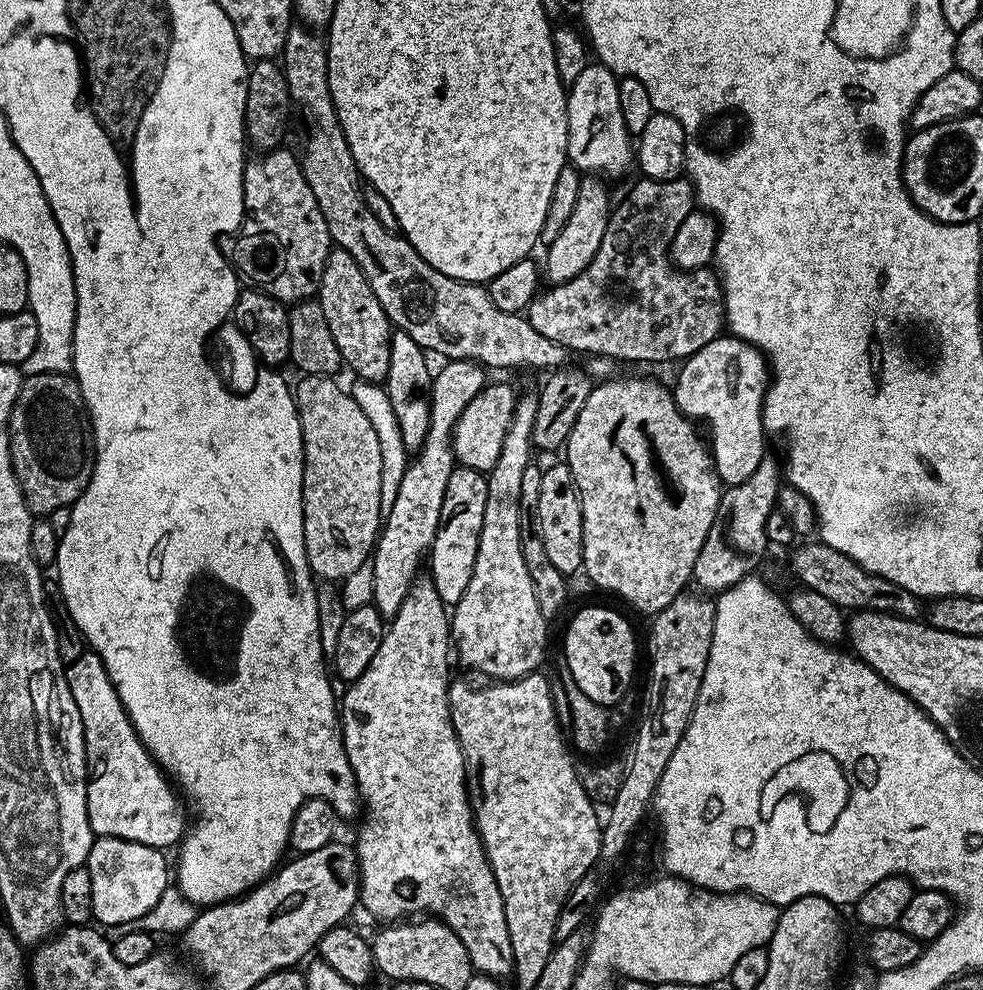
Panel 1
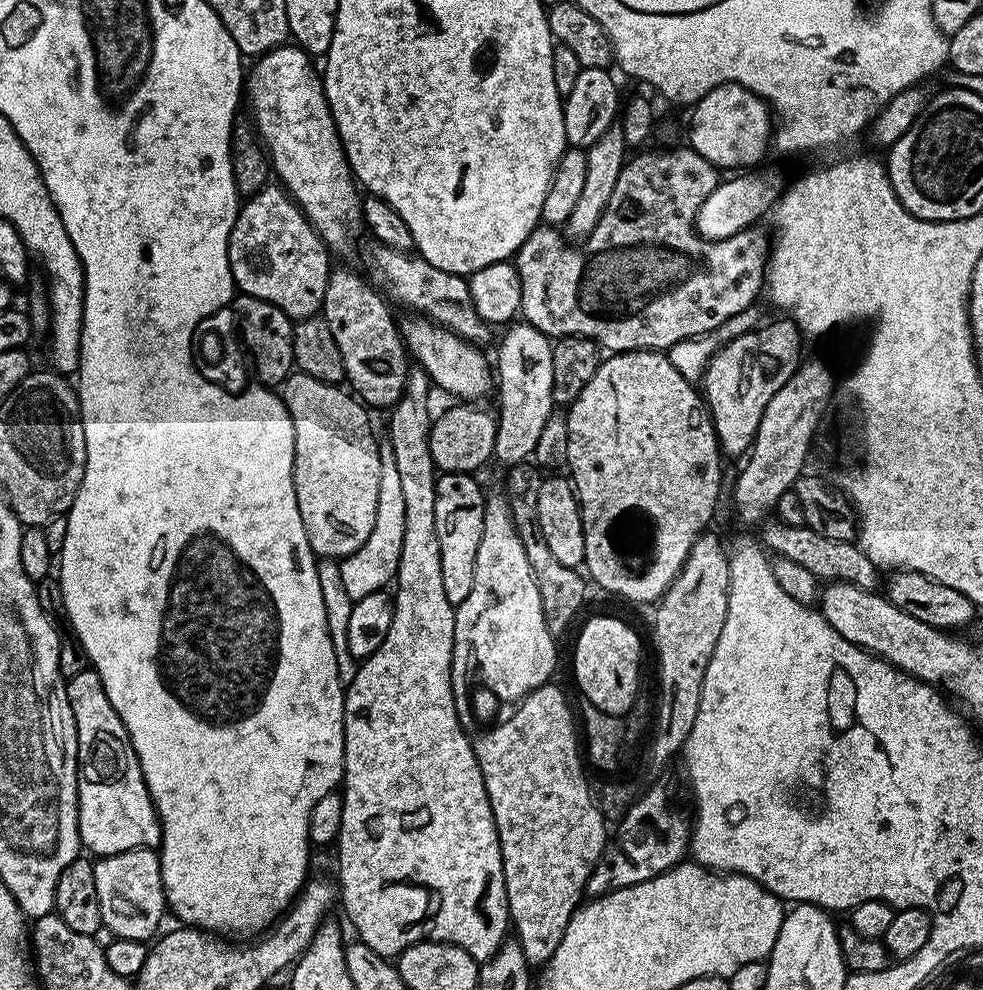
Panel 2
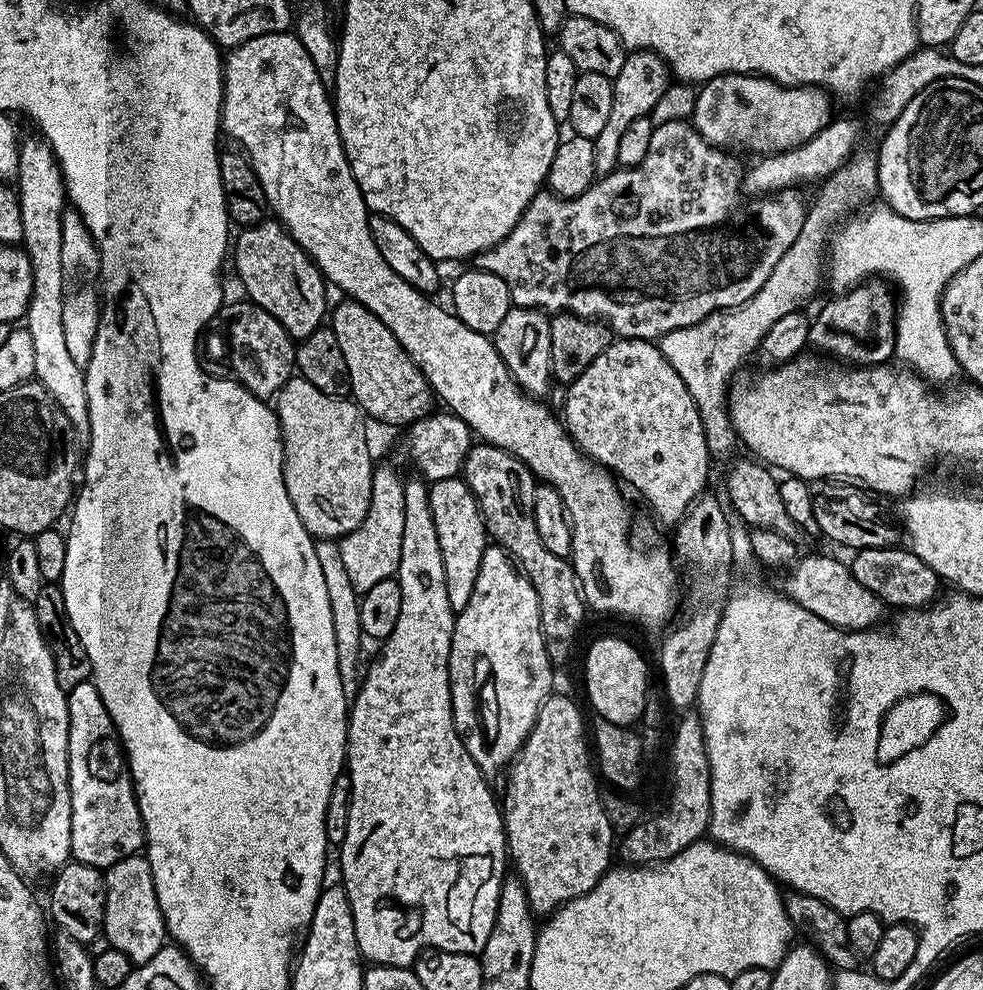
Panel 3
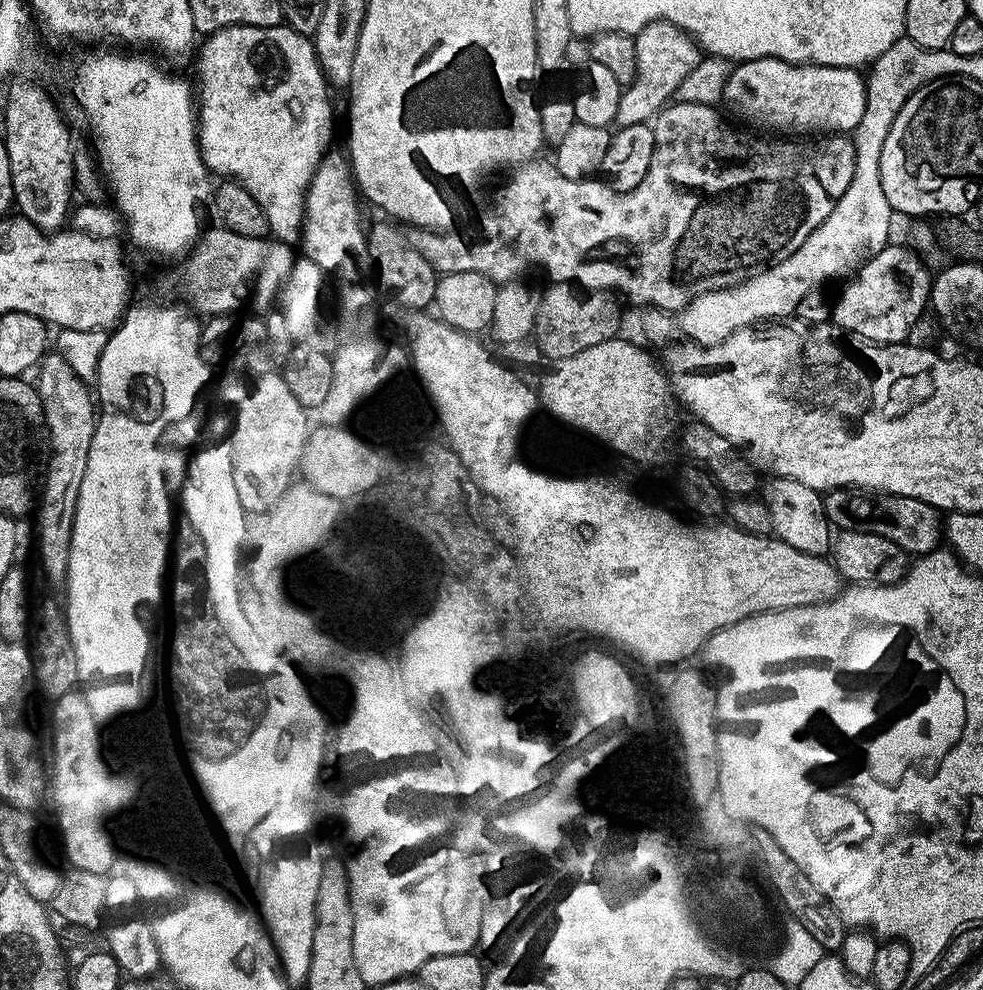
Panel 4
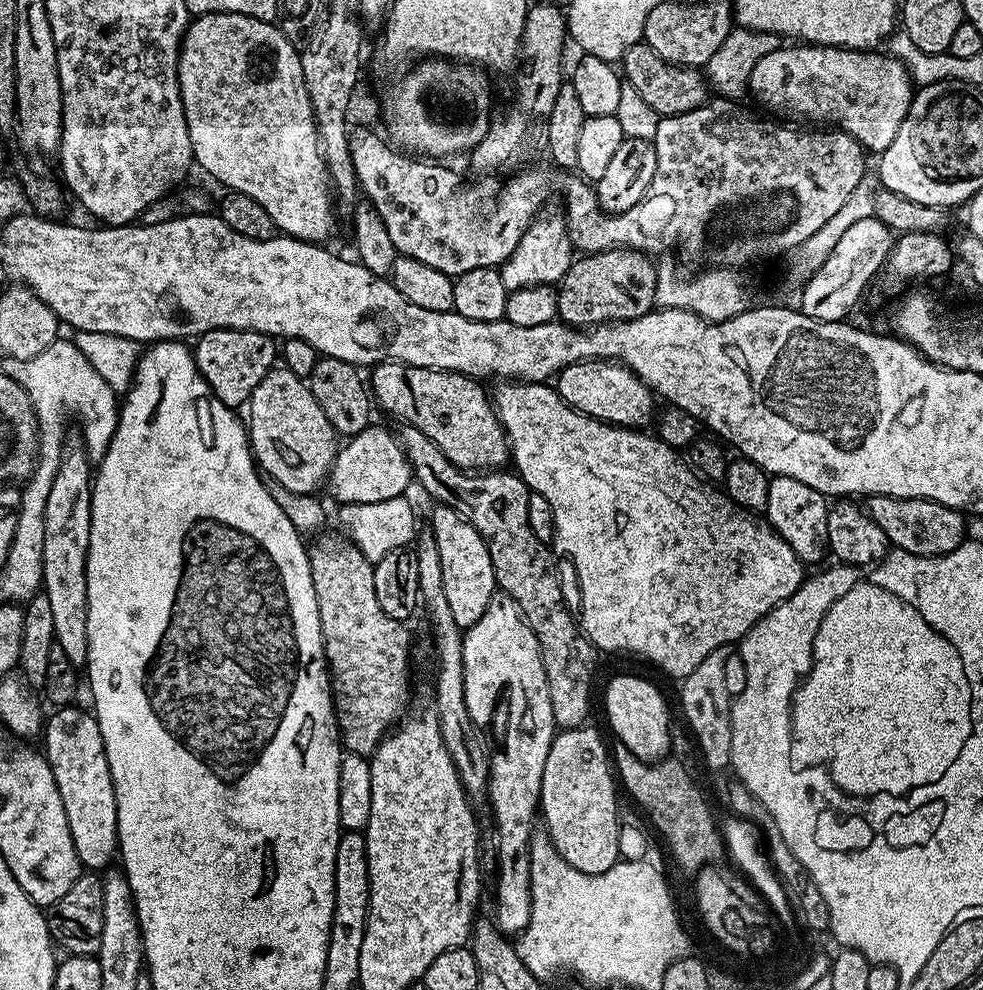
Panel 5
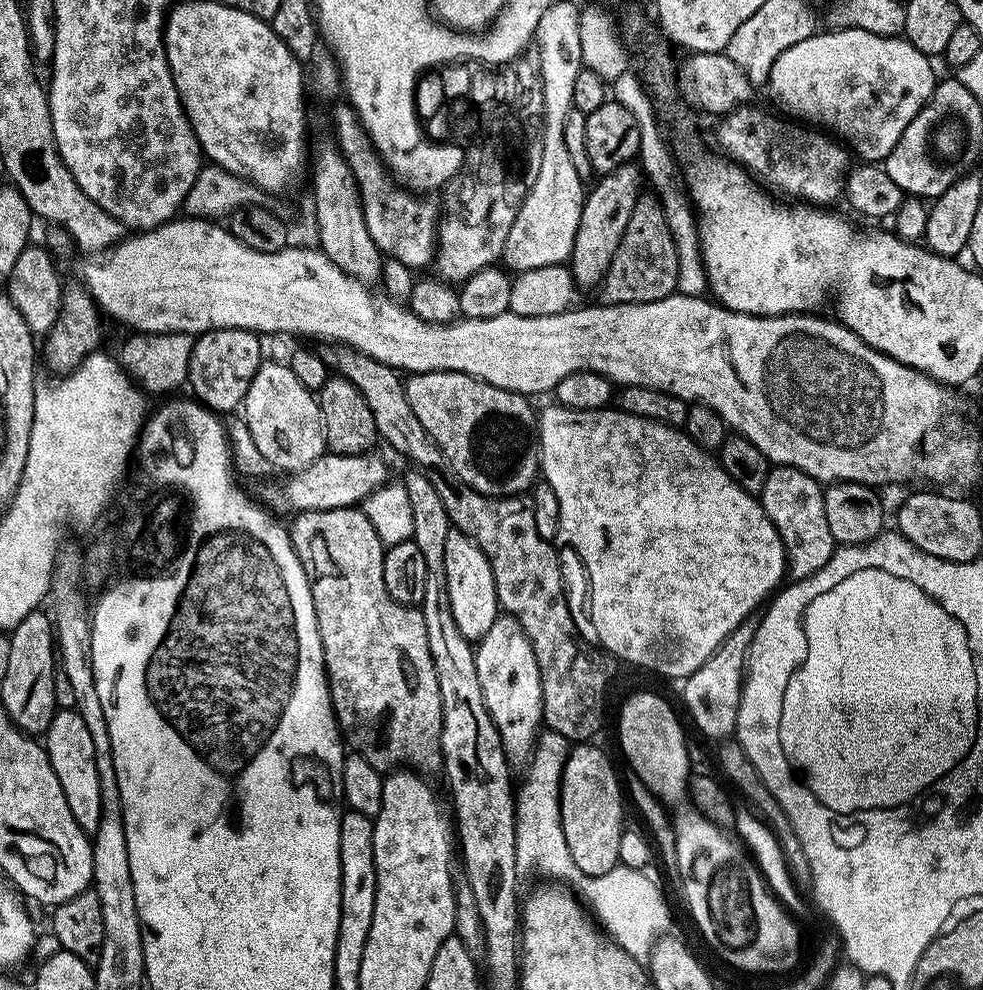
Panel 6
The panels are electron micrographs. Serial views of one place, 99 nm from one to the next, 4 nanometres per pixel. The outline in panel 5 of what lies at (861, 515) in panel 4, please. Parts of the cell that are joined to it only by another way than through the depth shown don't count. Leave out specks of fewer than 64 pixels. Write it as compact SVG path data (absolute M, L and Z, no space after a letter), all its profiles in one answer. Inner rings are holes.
M869 496L866 511L886 534L893 549L919 556L944 556L953 552L966 539L964 533L965 513L958 508L942 506L933 500L922 498L898 498L897 496Z

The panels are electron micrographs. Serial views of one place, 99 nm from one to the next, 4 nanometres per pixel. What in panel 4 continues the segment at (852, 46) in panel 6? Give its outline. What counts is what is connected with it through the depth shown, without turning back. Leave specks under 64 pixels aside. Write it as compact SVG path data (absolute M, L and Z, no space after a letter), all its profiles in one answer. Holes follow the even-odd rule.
M778 58L742 60L731 69L725 84L723 103L736 116L756 128L773 128L773 133L788 138L808 138L813 134L851 134L862 120L868 101L863 75L855 68L822 66L821 64L788 64Z

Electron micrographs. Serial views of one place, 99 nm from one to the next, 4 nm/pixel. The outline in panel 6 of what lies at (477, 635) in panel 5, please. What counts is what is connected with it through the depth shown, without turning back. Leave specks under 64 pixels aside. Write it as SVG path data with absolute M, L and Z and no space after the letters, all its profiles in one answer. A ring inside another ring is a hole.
M507 614L497 615L494 626L474 648L478 666L478 686L482 686L482 698L490 718L500 735L504 757L509 765L527 765L536 747L536 737L544 724L542 706L542 682L538 674L538 662L534 650L522 630L522 626Z

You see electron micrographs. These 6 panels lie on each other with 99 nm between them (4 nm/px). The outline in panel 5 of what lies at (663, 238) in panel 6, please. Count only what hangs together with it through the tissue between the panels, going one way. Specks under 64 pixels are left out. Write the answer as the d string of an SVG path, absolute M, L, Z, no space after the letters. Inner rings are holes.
M608 248L604 252L596 252L588 254L583 257L573 259L571 266L566 270L566 274L558 283L557 293L557 310L559 312L559 319L565 324L572 325L573 328L590 328L593 324L610 324L613 320L633 320L639 316L645 316L647 312L653 311L656 304L656 273L658 271L657 265L652 265L653 257L646 252L637 252L634 248Z

